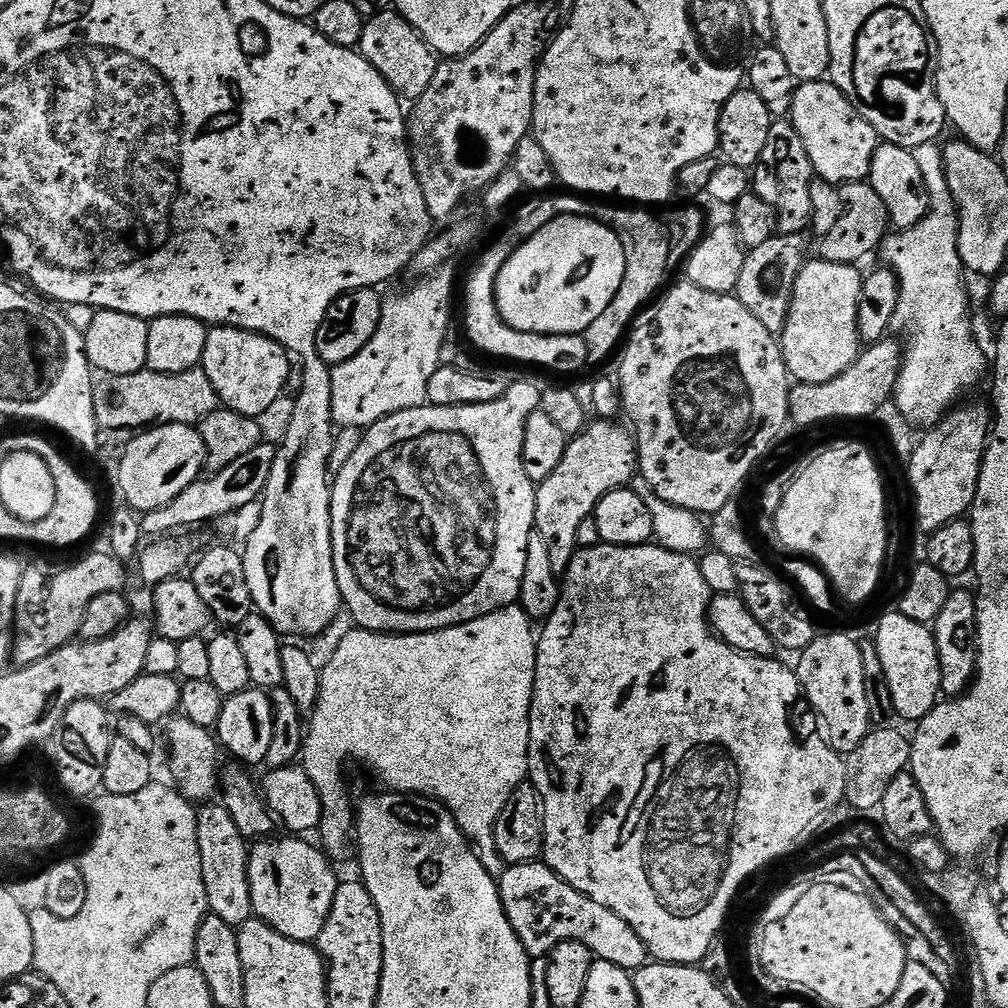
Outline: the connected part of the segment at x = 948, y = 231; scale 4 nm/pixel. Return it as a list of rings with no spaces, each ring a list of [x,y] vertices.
[[[939,143],[923,144],[914,149],[920,169],[928,183],[930,211],[922,222],[913,228],[897,231],[896,236],[889,235],[882,245],[883,263],[895,272],[900,279],[900,301],[896,307],[895,327],[908,335],[903,349],[903,363],[906,373],[900,380],[900,405],[916,412],[933,416],[939,412],[948,415],[957,407],[960,395],[967,388],[976,388],[984,380],[984,371],[989,371],[990,360],[984,357],[976,336],[972,333],[972,320],[968,317],[968,292],[964,289],[966,269],[958,254],[958,234],[960,225],[956,211],[956,201],[952,199],[946,174],[944,173],[944,153]]]

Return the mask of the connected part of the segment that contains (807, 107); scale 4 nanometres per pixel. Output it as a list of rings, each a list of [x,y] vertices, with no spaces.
[[[827,79],[806,81],[797,87],[790,123],[798,130],[813,173],[819,179],[839,186],[863,181],[871,173],[872,159],[878,147],[874,126],[870,126],[868,116],[846,93]]]

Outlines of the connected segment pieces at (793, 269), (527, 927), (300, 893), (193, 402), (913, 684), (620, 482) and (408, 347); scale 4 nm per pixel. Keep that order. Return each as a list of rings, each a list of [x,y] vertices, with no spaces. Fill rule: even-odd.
[[[794,233],[773,234],[768,241],[745,255],[742,274],[738,274],[735,296],[773,334],[783,333],[786,318],[790,314],[794,282],[798,282],[798,274],[804,269],[810,256],[808,244],[803,238],[803,235]]]
[[[533,862],[505,867],[498,883],[510,926],[514,926],[522,946],[533,961],[543,961],[551,956],[554,946],[563,940],[577,940],[592,951],[593,957],[614,962],[614,966],[624,968],[630,974],[649,963],[647,944],[623,916],[574,890],[547,864]]]
[[[261,839],[248,853],[252,911],[264,923],[270,925],[274,930],[278,930],[278,934],[291,940],[314,942],[322,934],[322,926],[326,926],[326,918],[334,906],[334,894],[338,887],[338,879],[336,880],[336,872],[332,869],[334,867],[333,861],[315,843],[313,843],[314,845],[307,844],[304,841],[307,839],[276,839]]]
[[[200,366],[185,372],[145,370],[129,376],[114,376],[110,384],[112,396],[100,394],[96,397],[96,422],[105,433],[131,433],[133,430],[161,428],[167,424],[199,426],[221,407],[219,394]]]
[[[892,610],[881,618],[874,639],[876,653],[878,658],[882,658],[882,670],[890,686],[890,698],[894,698],[897,717],[901,721],[919,722],[930,715],[941,699],[942,654],[936,649],[933,629],[906,618],[898,610]]]
[[[597,419],[597,424],[589,423],[579,435],[567,441],[567,448],[562,454],[558,468],[545,481],[538,484],[536,490],[536,526],[535,531],[542,538],[546,538],[546,546],[550,549],[550,562],[558,574],[567,573],[572,557],[578,551],[578,532],[582,522],[595,513],[598,502],[615,488],[631,485],[632,475],[638,472],[638,453],[633,433],[627,427],[619,428],[612,424],[611,419]]]
[[[445,266],[423,279],[417,279],[413,288],[405,290],[401,296],[392,296],[383,301],[384,309],[378,330],[370,342],[354,358],[332,368],[332,418],[344,428],[371,429],[383,422],[387,416],[402,410],[423,408],[428,404],[426,386],[434,370],[442,367],[440,355],[448,336],[448,323],[452,320],[452,295],[456,292],[456,276],[451,267]]]

